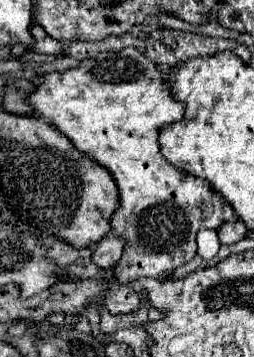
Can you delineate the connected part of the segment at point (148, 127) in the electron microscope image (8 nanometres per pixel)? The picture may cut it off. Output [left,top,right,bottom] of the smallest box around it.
[28,46,234,284]

